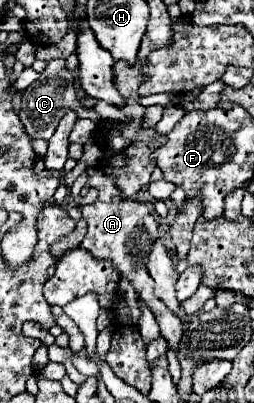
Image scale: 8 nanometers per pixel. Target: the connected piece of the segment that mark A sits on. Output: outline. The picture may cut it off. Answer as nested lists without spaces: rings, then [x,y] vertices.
[[[87,168],[89,174],[89,188],[97,188],[99,190],[99,198],[93,204],[81,204],[83,210],[83,218],[87,220],[87,234],[83,238],[83,248],[89,250],[97,260],[109,260],[113,264],[113,268],[131,282],[131,286],[135,288],[137,296],[147,304],[147,308],[155,314],[155,320],[161,328],[161,334],[165,336],[165,340],[169,342],[169,348],[177,350],[177,344],[181,340],[183,334],[183,324],[179,320],[179,316],[175,316],[173,312],[169,312],[165,308],[165,304],[161,304],[161,300],[155,298],[153,294],[153,280],[147,272],[147,256],[155,244],[157,236],[158,223],[155,220],[151,210],[146,204],[141,204],[136,200],[124,199],[117,196],[117,188],[115,184],[109,180],[109,176],[101,176],[101,172],[97,172],[97,168]]]

